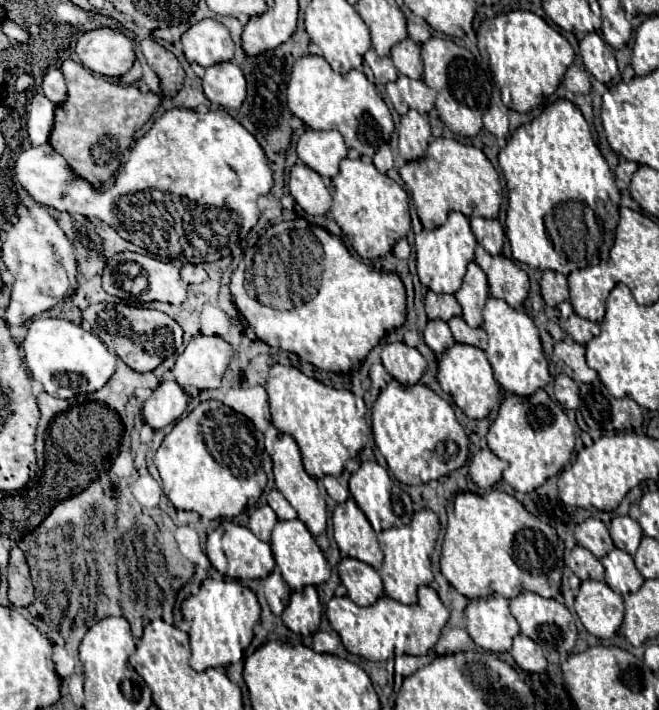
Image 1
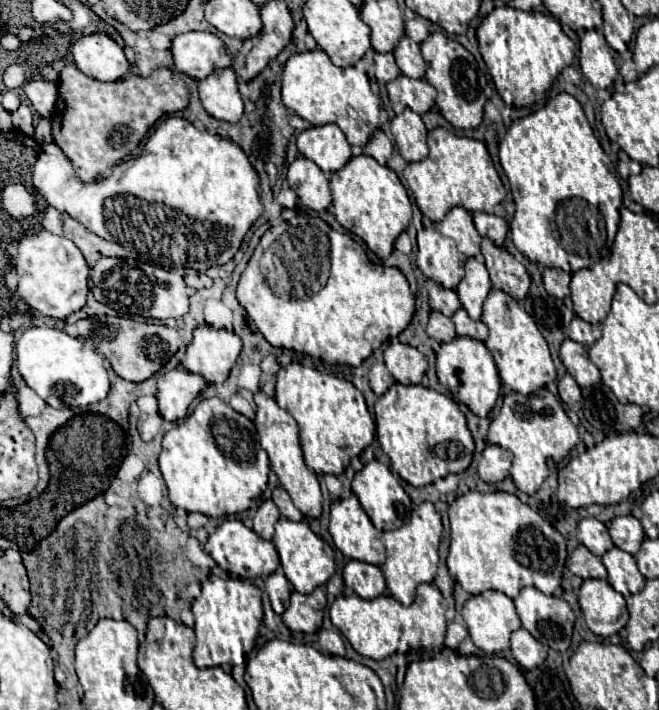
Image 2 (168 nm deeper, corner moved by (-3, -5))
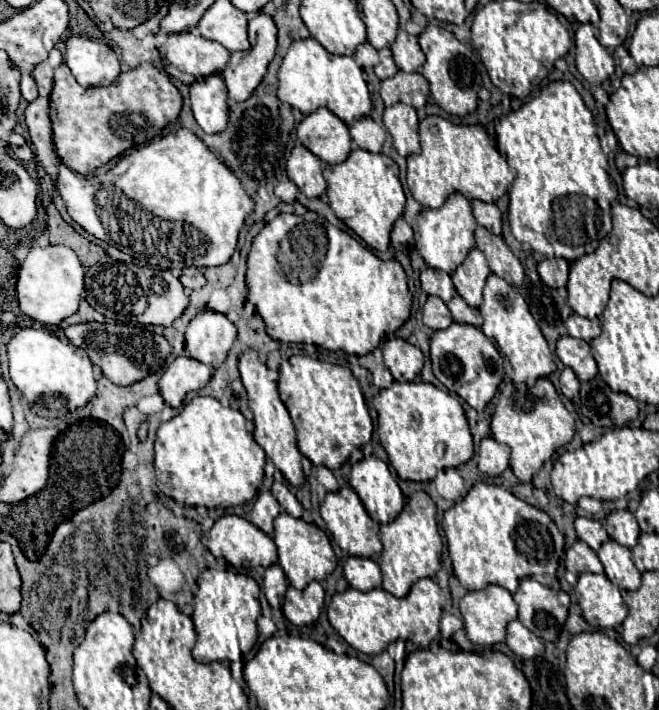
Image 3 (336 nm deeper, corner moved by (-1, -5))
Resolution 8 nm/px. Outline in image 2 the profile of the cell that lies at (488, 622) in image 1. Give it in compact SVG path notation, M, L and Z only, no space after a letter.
M484 591L480 595L470 597L462 607L462 617L466 621L466 629L468 629L468 635L474 641L474 645L488 655L500 653L502 649L510 647L512 631L520 629L520 625L522 625L518 619L518 613L514 609L514 601L500 591Z

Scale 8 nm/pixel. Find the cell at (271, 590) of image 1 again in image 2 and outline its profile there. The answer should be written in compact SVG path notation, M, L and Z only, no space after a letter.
M276 569L274 573L268 575L266 579L266 593L272 601L272 609L282 615L284 609L288 607L288 601L290 601L290 593L292 593L292 587L284 575L282 569Z

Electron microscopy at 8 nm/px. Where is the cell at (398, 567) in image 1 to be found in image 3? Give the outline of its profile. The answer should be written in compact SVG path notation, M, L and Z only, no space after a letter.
M416 491L412 497L408 497L404 511L392 523L380 527L380 539L384 545L384 551L378 557L384 577L382 587L394 597L408 595L414 581L434 577L441 568L442 537L436 523L436 505L424 491Z

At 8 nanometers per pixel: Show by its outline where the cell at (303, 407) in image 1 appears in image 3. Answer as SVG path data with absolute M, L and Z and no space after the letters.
M290 357L280 365L278 393L296 423L298 449L314 465L340 469L355 449L371 442L374 425L360 385L350 369L310 357Z

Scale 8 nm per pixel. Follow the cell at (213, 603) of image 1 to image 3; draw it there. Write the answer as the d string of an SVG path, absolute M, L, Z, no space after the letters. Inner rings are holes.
M206 569L198 577L198 593L194 595L192 621L198 633L192 657L198 663L212 661L242 661L258 639L256 619L260 615L260 587L252 577L232 571ZM208 589L208 591L206 591Z

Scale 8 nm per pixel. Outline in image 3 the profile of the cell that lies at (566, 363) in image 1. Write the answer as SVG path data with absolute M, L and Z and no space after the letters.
M560 337L556 343L556 355L558 359L570 367L580 381L590 381L598 373L596 361L590 353L590 345L582 339L572 339L572 337Z

